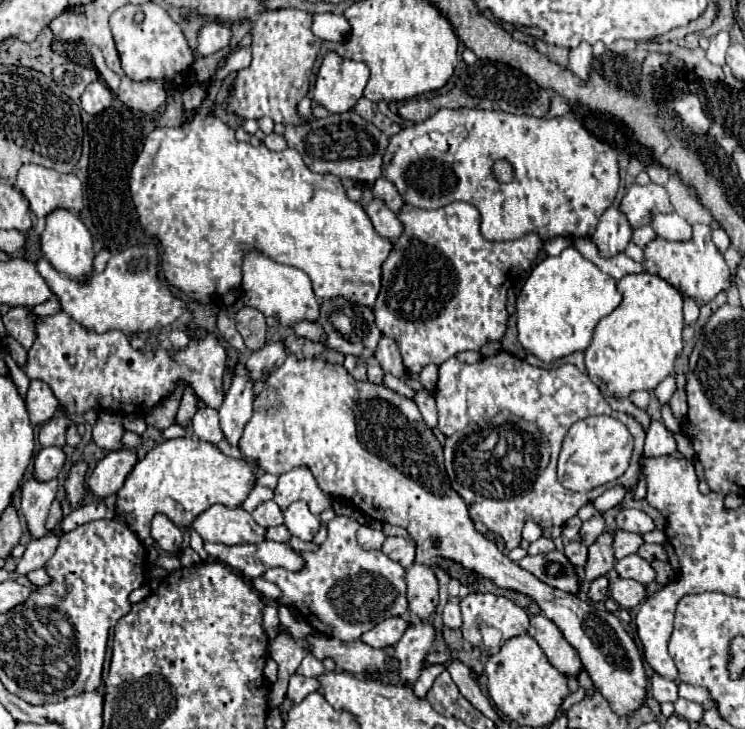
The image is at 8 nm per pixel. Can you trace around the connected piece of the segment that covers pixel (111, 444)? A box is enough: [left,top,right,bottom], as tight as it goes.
[92,411,124,451]

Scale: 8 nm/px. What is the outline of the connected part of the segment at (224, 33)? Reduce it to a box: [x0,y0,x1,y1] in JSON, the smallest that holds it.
[198,23,230,55]

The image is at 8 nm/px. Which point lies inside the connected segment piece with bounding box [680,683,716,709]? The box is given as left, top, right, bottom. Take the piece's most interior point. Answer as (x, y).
(693, 692)

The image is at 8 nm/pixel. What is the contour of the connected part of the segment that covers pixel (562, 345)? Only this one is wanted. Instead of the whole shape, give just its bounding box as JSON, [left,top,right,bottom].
[516,245,622,363]

